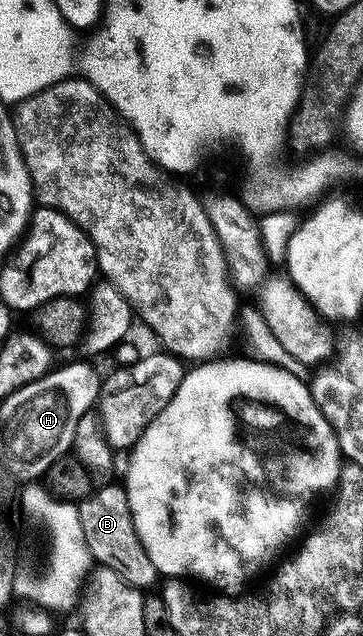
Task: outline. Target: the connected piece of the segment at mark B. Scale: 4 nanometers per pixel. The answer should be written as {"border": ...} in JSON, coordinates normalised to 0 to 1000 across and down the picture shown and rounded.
{"border":[[[300,758],[270,766],[209,794],[207,808],[218,814],[218,827],[229,827],[240,865],[275,892],[317,896],[317,903],[339,907],[366,925],[408,928],[421,917],[435,917],[438,896],[421,881],[405,877],[399,855],[383,852],[377,819],[361,814],[355,800],[355,777],[331,759]]]}

